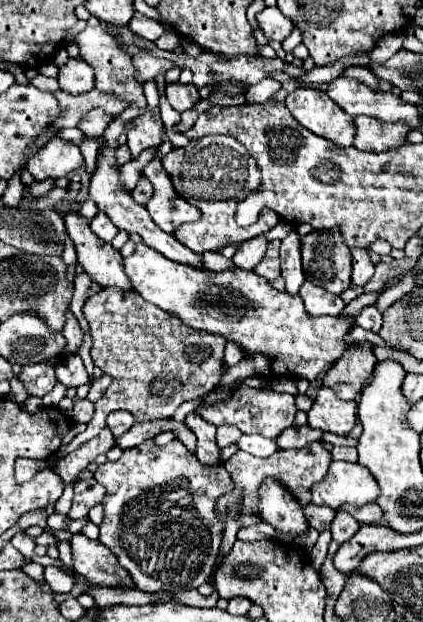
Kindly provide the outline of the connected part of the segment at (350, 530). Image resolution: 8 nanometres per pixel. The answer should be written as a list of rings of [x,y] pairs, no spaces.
[[[342,510],[342,512],[336,512],[336,518],[334,518],[330,530],[332,530],[332,538],[338,544],[342,544],[348,538],[352,538],[358,532],[358,528],[360,528],[358,520],[354,520],[354,516],[350,516],[350,512]]]

